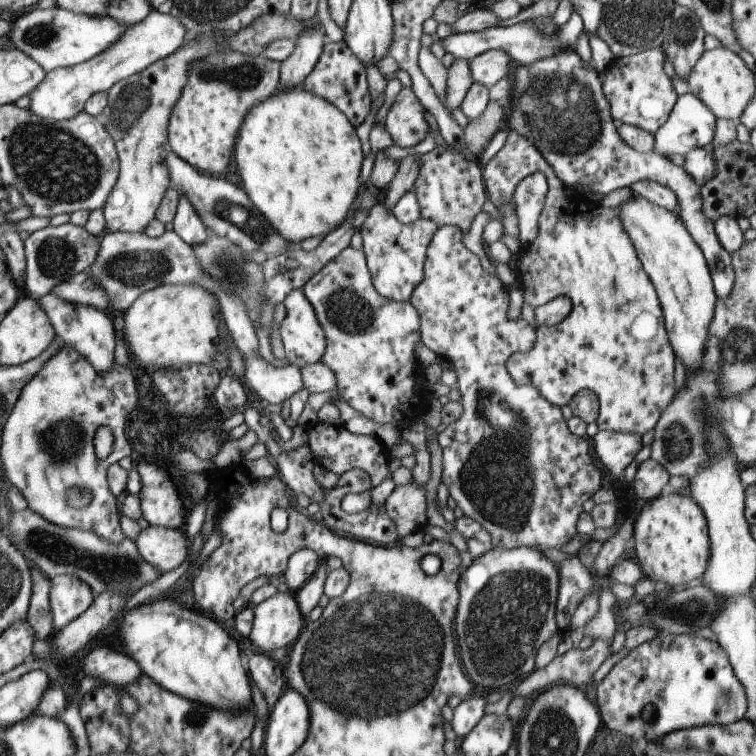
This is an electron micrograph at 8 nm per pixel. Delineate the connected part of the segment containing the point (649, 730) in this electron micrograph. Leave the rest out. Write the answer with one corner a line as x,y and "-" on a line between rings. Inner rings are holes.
661,633
629,650
605,678
597,683
596,704
601,724
635,741
662,740
670,732
704,725
728,726
743,719
748,710
746,688
740,684
724,648
712,639
691,634

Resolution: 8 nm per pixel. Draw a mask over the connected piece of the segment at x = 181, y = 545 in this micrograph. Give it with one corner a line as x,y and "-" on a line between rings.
152,525
138,534
135,545
143,560
162,573
178,568
190,550
185,534
178,529

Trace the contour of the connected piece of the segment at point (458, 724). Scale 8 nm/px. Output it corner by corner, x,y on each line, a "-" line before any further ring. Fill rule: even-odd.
486,696
466,697
453,710
452,728
459,740
463,739
487,713

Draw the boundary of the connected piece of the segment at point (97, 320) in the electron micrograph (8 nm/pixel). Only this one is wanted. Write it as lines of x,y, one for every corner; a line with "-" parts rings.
52,292
41,296
37,302
40,304
40,308
46,312
56,335
65,344
70,344
82,358
86,358
88,364
92,364
92,368
96,372
110,372
112,370
115,362
116,330
114,330
113,318
109,312
84,304
70,304
58,296
54,296

